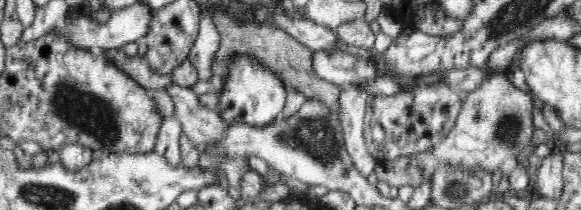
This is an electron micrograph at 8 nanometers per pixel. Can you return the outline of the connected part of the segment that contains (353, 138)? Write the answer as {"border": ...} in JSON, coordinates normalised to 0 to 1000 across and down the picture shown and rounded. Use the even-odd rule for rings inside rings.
{"border":[[[618,400],[585,410],[583,571],[592,686],[609,790],[630,848],[645,814],[649,757],[632,714],[625,662],[627,567],[633,457]]]}

